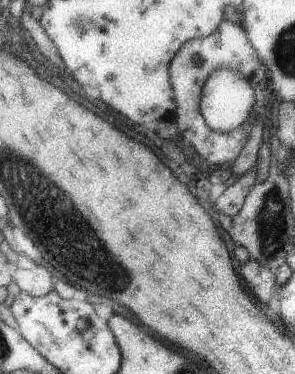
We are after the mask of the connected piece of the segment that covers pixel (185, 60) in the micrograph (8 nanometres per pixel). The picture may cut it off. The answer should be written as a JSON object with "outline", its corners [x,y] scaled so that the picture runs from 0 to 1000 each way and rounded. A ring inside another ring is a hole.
{"outline":[[[766,53],[739,72],[732,88],[644,107],[644,115],[631,115],[631,126],[617,126],[617,136],[603,136],[603,147],[590,152],[576,201],[583,201],[590,259],[603,281],[586,310],[610,345],[610,358],[685,422],[705,430],[708,441],[753,447],[800,430],[841,377],[841,361],[861,326],[895,329],[922,299],[902,291],[908,286],[902,265],[915,251],[908,184],[841,102],[837,78],[820,61],[800,64]],[[732,184],[793,184],[820,206],[841,206],[847,222],[861,227],[868,275],[854,289],[864,297],[858,316],[773,356],[725,350],[725,342],[698,329],[698,318],[685,307],[685,286],[678,286],[685,238],[692,238],[705,206],[719,201],[719,190],[732,190]]]}

